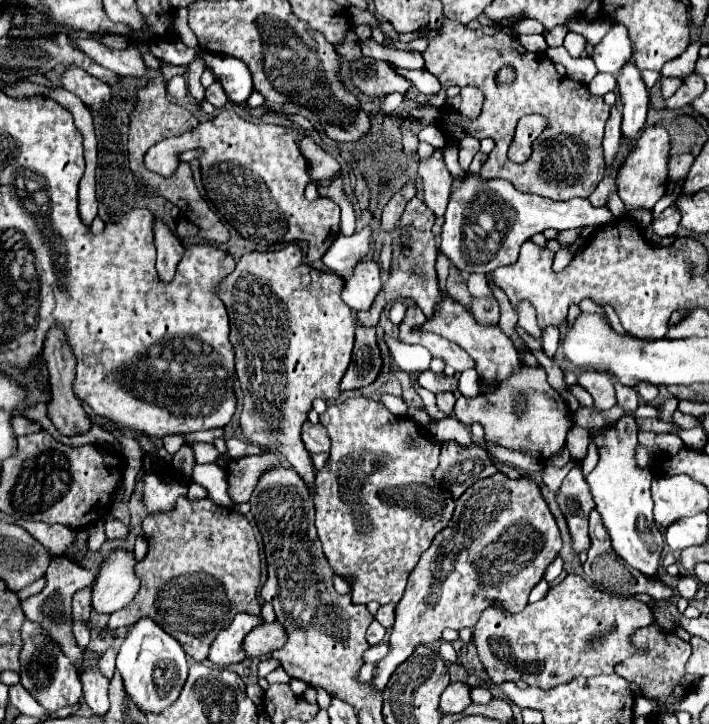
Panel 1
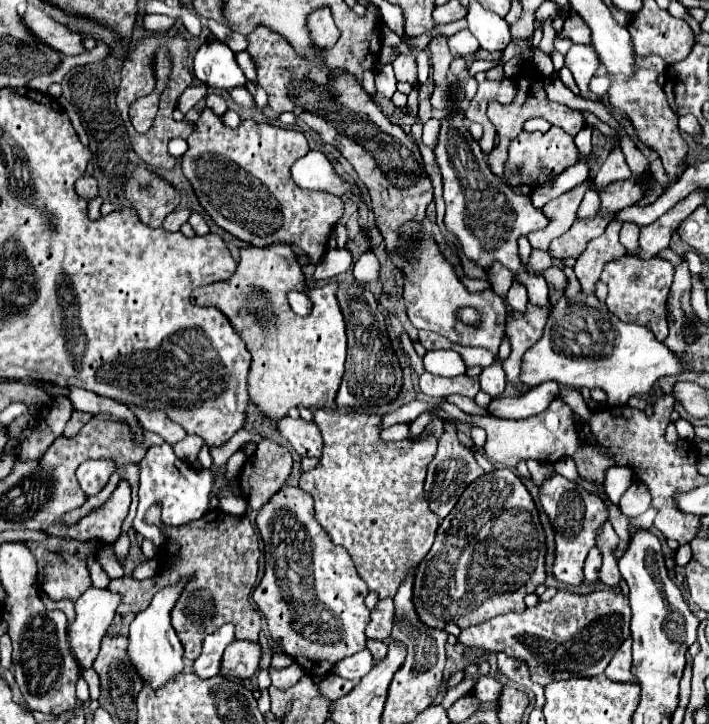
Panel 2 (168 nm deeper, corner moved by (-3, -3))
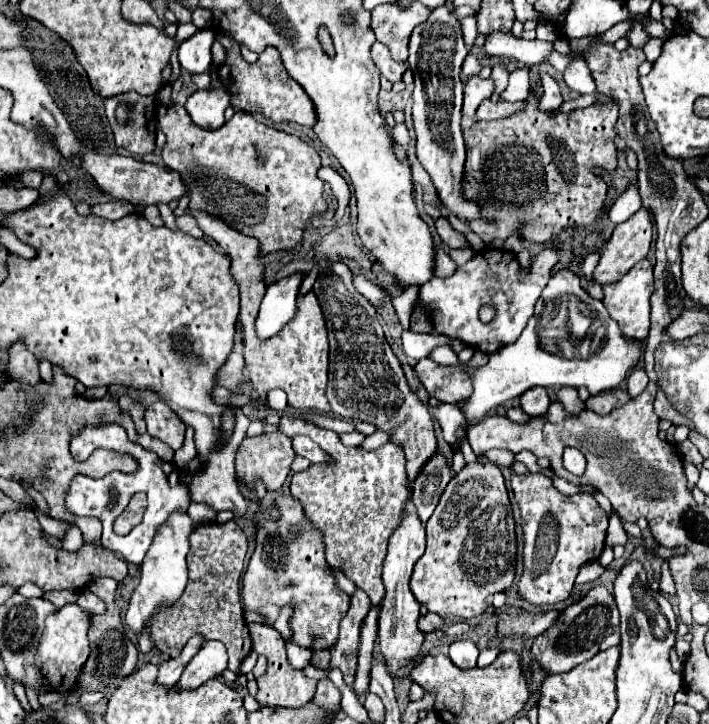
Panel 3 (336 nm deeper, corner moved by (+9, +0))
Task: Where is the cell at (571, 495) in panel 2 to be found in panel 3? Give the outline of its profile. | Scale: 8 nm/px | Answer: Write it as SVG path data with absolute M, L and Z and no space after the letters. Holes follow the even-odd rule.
M508 466L508 470L512 474L510 480L514 500L520 506L524 530L524 572L518 580L518 594L534 606L558 604L570 596L580 566L598 560L598 556L602 554L608 516L598 506L594 496L564 496L552 486L552 480L546 474L538 472L518 476L512 466Z

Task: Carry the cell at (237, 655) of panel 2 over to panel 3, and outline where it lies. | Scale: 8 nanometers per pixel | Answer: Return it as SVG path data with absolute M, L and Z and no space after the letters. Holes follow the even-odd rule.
M212 640L204 644L198 654L188 662L180 680L174 684L176 690L192 690L210 678L218 678L228 664L228 654L224 644Z

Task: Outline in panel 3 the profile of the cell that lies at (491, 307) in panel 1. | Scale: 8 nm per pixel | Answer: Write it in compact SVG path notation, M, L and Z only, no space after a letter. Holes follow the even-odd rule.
M438 246L434 252L434 274L436 276L450 276L452 270L456 270L456 264L448 256L448 252L442 246Z

